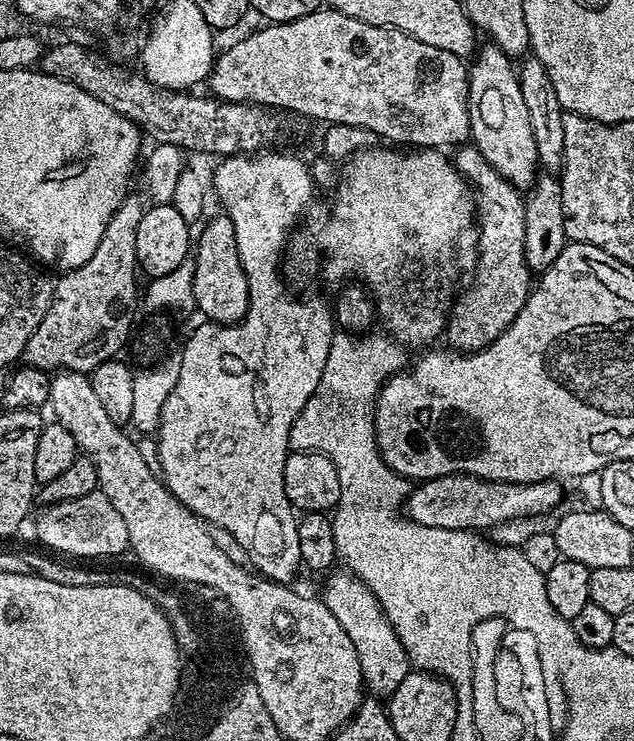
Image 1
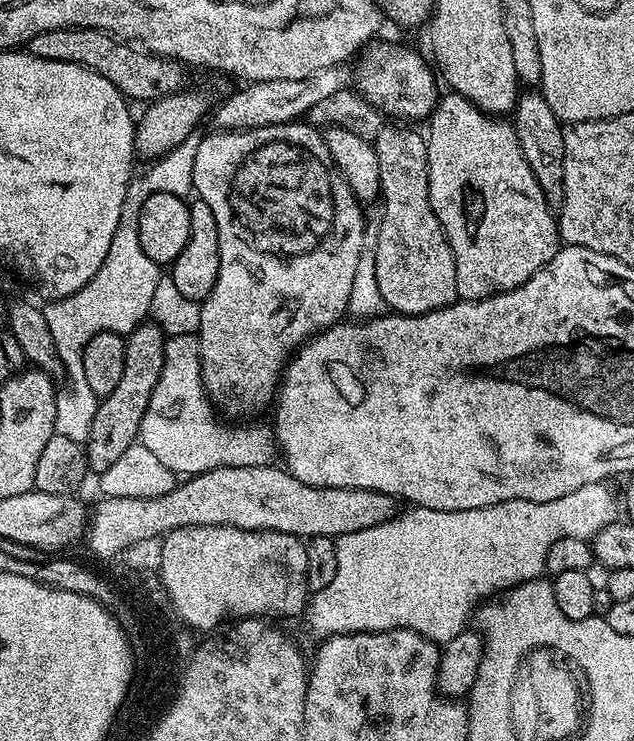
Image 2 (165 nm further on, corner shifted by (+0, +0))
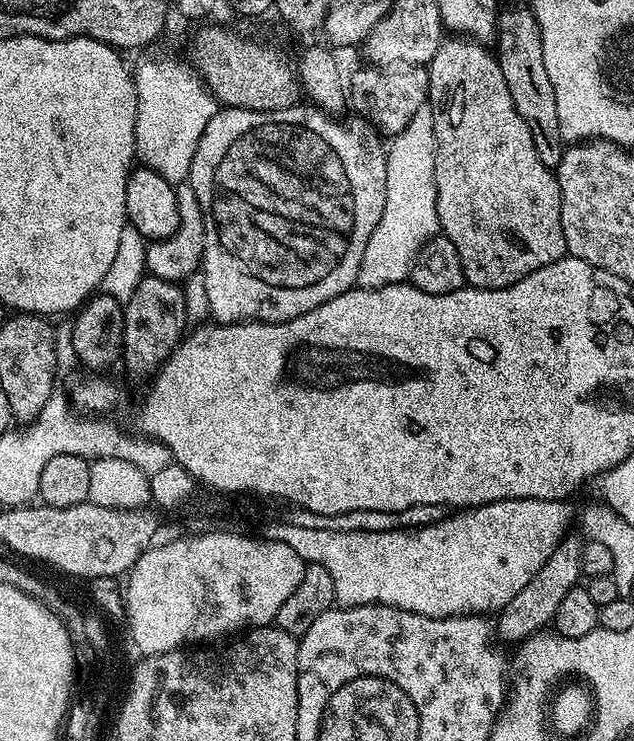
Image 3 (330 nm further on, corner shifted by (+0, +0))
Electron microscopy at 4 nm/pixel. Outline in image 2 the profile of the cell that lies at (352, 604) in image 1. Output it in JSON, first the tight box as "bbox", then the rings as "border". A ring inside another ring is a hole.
{"bbox":[307,483,618,646],"border":[[[607,483],[591,484],[582,486],[579,490],[574,490],[574,494],[566,494],[562,498],[554,498],[554,502],[526,502],[525,500],[507,500],[498,502],[494,506],[485,508],[475,508],[474,510],[430,510],[429,508],[409,507],[409,512],[401,511],[392,519],[382,522],[378,526],[370,526],[366,530],[354,530],[354,534],[342,534],[335,537],[336,549],[338,550],[338,570],[334,574],[330,586],[326,590],[315,593],[311,597],[310,607],[307,609],[308,628],[312,632],[317,632],[320,638],[329,636],[341,636],[342,634],[354,634],[355,632],[385,632],[395,628],[405,628],[414,630],[422,634],[427,640],[432,640],[435,644],[443,646],[450,642],[458,633],[465,631],[467,624],[473,619],[474,613],[479,609],[482,602],[495,597],[501,592],[518,586],[522,582],[539,580],[546,572],[546,554],[550,554],[550,546],[558,542],[558,538],[582,538],[591,541],[593,536],[599,534],[603,528],[617,523],[616,508],[618,512],[618,500],[612,497],[612,492],[608,489]]]}

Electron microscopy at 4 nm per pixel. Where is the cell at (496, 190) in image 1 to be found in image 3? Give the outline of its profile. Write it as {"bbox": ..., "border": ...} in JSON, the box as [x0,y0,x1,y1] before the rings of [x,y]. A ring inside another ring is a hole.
{"bbox":[428,35,566,288],"border":[[[449,35],[428,65],[428,103],[434,114],[434,182],[440,232],[454,244],[464,279],[474,288],[505,288],[542,266],[566,255],[562,234],[560,187],[556,173],[538,158],[530,126],[514,110],[514,98],[502,78],[502,66],[485,45],[463,36]]]}

